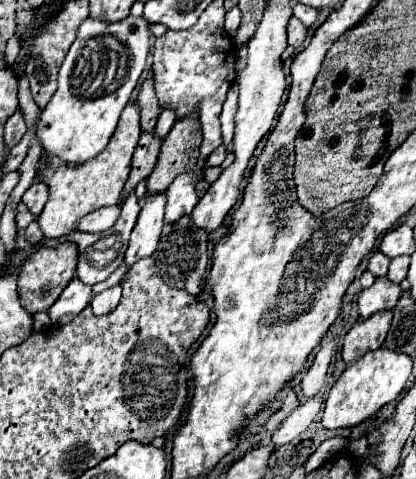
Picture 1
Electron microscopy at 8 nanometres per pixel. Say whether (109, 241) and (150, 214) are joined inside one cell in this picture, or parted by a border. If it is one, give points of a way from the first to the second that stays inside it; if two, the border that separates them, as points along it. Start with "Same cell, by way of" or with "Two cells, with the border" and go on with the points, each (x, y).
Two cells, with the border (124, 261), (124, 254), (128, 249), (129, 239), (132, 230), (134, 229), (136, 222), (138, 221), (138, 216), (141, 210), (142, 203), (140, 201)

